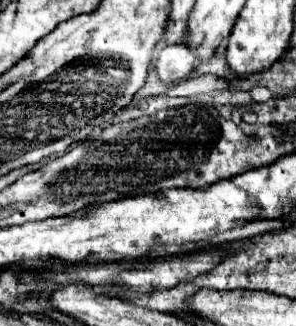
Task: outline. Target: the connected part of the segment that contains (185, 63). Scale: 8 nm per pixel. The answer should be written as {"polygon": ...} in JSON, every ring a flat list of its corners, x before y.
{"polygon":[[182,42,164,46,156,58,156,70,164,82,188,78,194,70,194,50]]}

